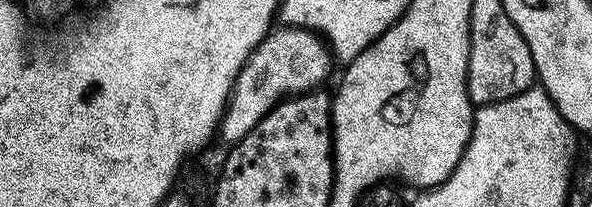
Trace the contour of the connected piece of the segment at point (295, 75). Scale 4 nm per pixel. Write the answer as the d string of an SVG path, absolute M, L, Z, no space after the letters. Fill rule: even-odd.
M286 25L280 29L272 30L259 42L235 78L235 88L231 90L221 124L221 139L223 135L227 145L246 137L278 103L290 96L322 88L331 75L333 52L315 31Z

